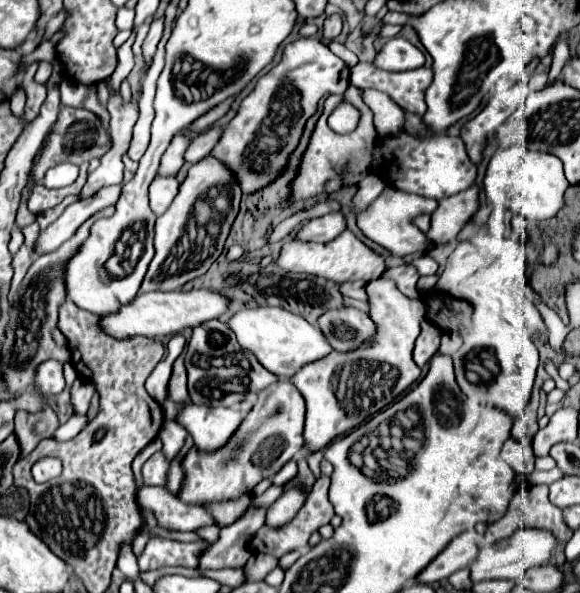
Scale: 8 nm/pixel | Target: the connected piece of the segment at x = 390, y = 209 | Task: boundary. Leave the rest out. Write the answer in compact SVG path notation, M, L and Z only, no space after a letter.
M386 187L380 195L380 199L376 199L370 209L366 209L364 213L358 215L358 227L360 231L372 239L374 243L382 245L384 249L388 249L390 253L398 255L398 257L404 257L404 255L410 255L410 253L424 253L428 249L428 239L426 235L416 227L412 225L412 219L416 215L422 215L422 213L430 213L436 209L436 201L434 199L426 199L426 197L418 197L418 195L410 195L410 193L402 193L394 187Z

